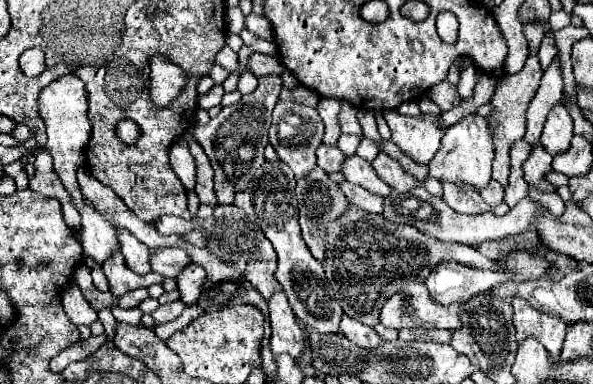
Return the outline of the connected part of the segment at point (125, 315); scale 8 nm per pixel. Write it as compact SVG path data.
M113 305L113 307L111 307L111 311L119 323L126 323L130 325L139 325L143 315L138 307L131 309L121 309L119 305Z

